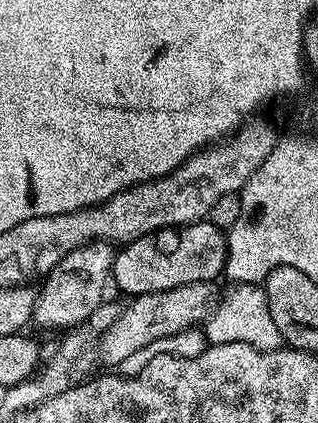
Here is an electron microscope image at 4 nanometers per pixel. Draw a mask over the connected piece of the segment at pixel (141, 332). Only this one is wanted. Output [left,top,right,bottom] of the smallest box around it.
[99,282,218,365]

